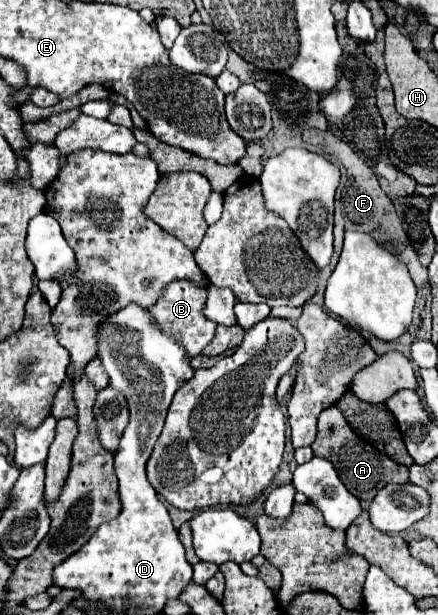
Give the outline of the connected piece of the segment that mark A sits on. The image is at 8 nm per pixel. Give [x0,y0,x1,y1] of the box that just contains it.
[312,406,408,500]

